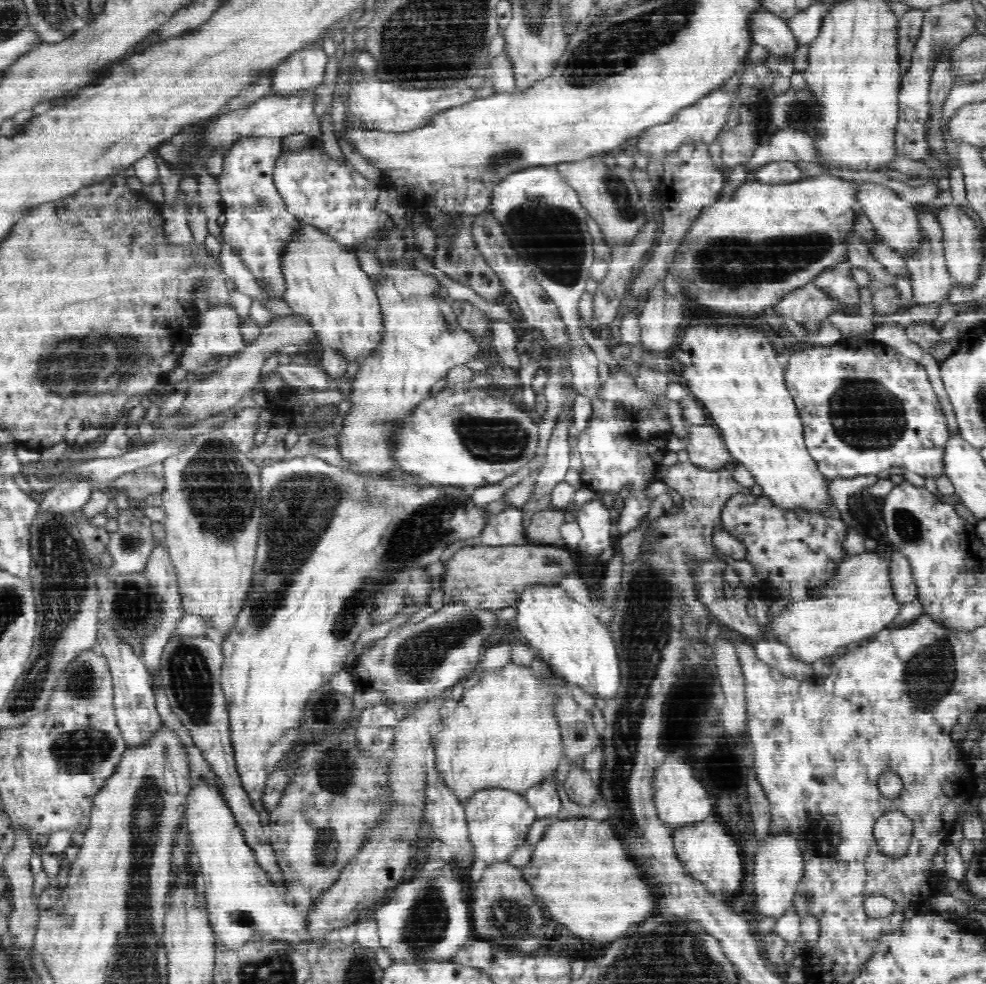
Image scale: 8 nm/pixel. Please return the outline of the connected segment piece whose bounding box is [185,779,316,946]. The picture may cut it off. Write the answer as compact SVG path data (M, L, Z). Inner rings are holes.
M205 779L187 796L185 806L185 823L198 858L196 883L205 894L215 934L221 934L227 946L240 946L260 932L269 932L274 938L294 944L314 942L316 936L310 928L309 908L282 900L283 892L270 882L254 858L218 790L209 786Z

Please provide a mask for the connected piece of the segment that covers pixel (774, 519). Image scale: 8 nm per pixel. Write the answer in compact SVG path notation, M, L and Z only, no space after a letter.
M742 495L732 497L726 505L722 521L726 531L741 541L748 550L746 561L755 568L763 584L772 583L779 599L789 601L806 598L812 590L834 574L834 568L846 559L843 541L848 533L839 511L833 510L828 518L816 518L803 512L783 513L766 495Z

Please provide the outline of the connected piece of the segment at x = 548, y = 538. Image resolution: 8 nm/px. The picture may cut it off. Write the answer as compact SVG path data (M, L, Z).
M554 509L540 510L532 514L530 524L525 529L526 541L530 543L563 545L560 528L564 523L563 511Z

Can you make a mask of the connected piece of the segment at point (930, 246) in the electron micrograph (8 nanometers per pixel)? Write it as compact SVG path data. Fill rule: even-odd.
M920 213L919 219L925 236L925 243L922 245L920 254L917 254L917 257L906 260L907 267L912 273L913 302L918 306L934 306L934 304L940 306L942 303L949 302L955 287L955 282L947 269L942 227L939 220L932 213Z

